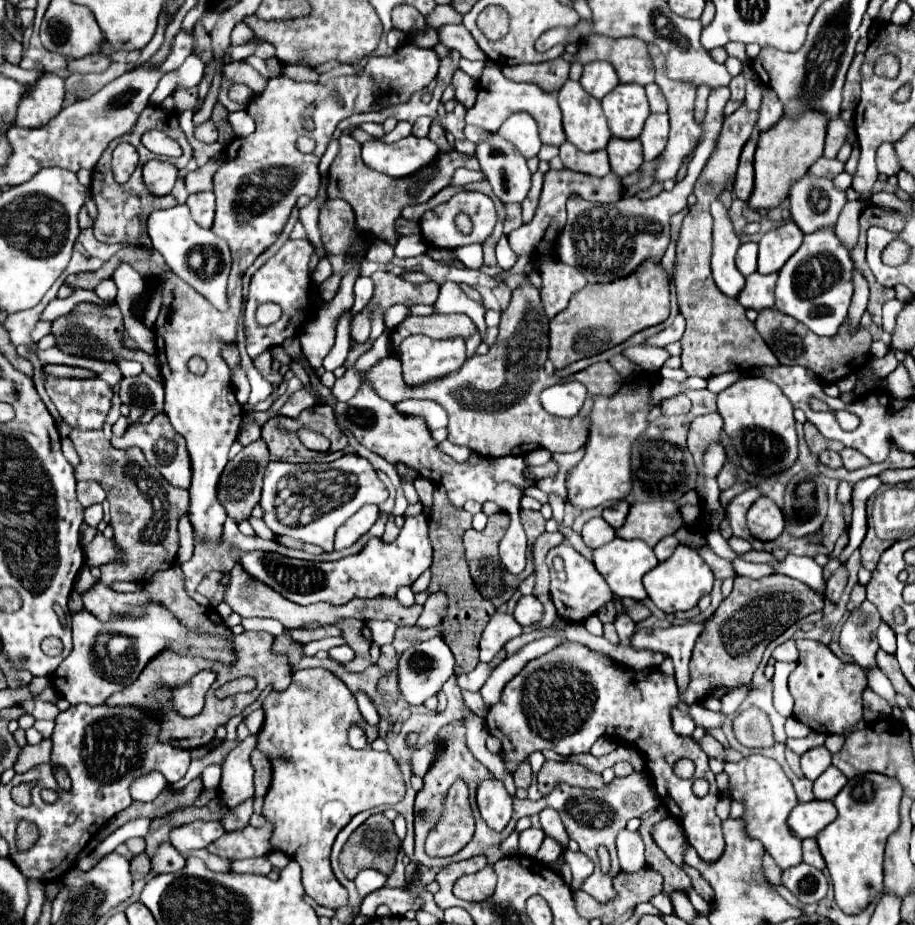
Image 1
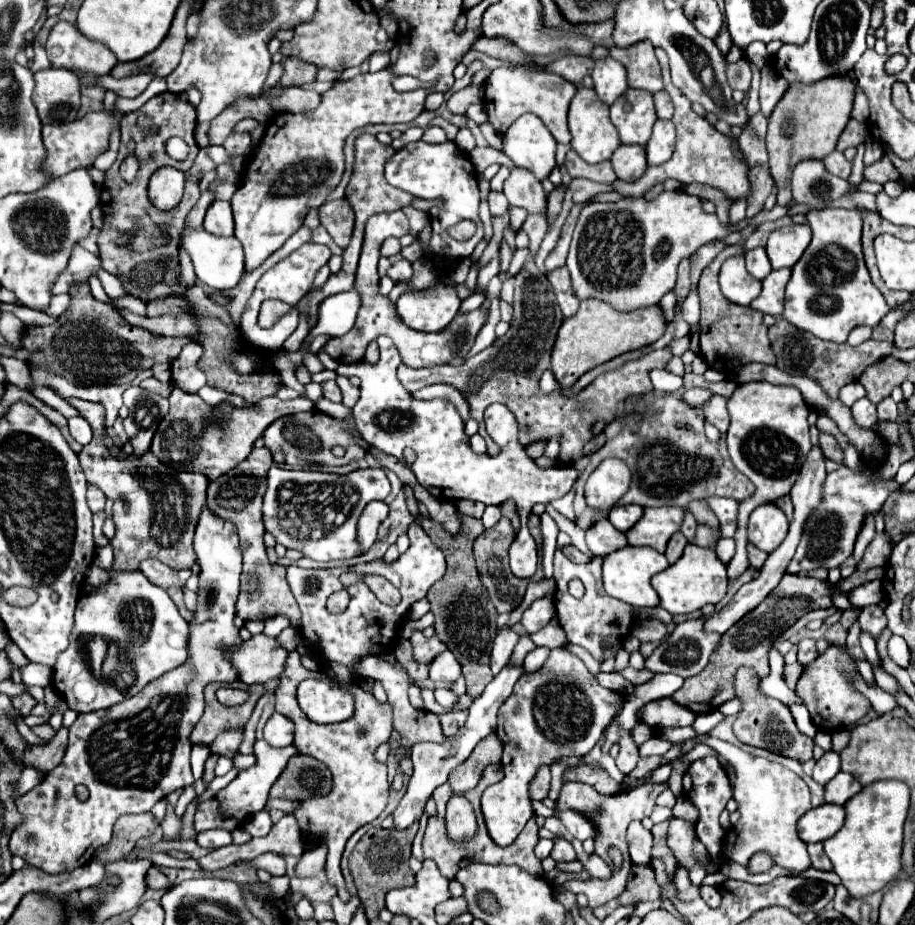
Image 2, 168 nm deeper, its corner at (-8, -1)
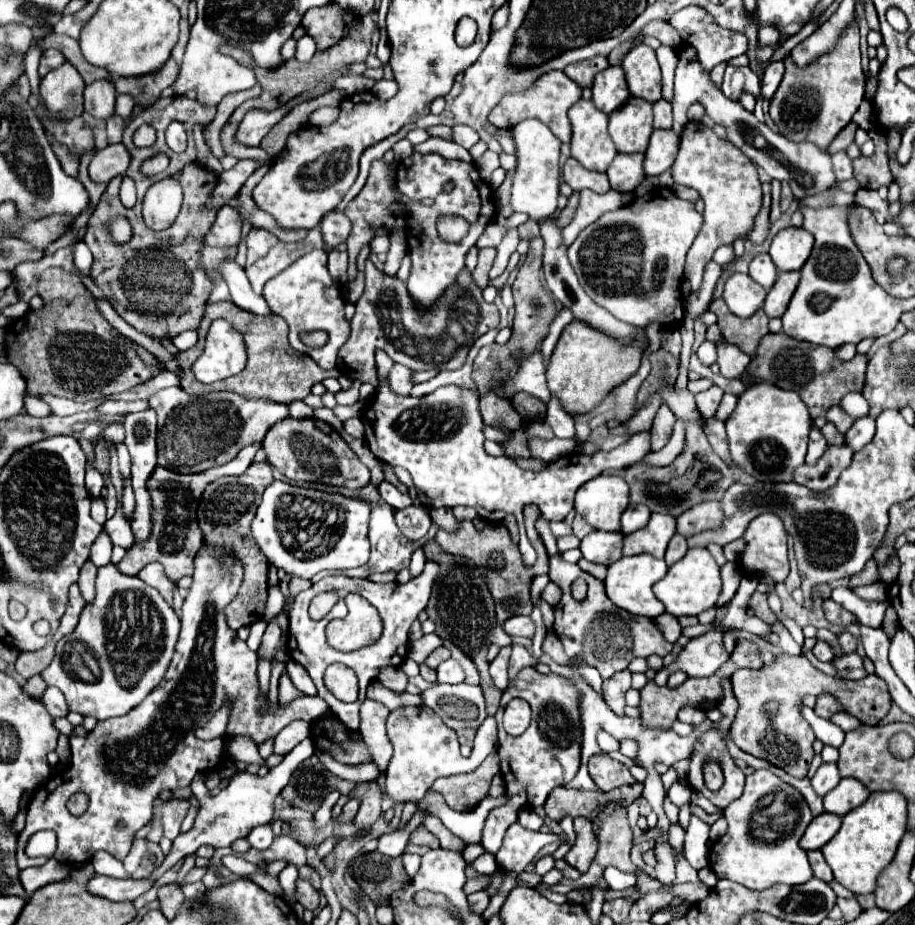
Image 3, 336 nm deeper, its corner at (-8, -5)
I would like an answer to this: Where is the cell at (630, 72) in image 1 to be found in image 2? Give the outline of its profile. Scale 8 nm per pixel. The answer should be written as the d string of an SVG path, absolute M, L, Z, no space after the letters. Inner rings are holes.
M639 41L631 47L609 47L609 55L627 69L629 87L657 93L663 89L661 67L651 41Z

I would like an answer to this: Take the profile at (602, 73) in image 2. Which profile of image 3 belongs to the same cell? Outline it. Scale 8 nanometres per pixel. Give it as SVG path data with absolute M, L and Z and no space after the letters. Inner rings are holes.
M619 65L597 73L595 83L593 83L593 103L599 111L609 115L621 105L625 105L629 97L631 93L627 89L623 69Z

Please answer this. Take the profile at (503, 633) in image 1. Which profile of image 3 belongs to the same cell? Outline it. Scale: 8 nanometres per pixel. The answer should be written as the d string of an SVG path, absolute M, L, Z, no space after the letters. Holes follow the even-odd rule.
M503 647L499 651L499 655L495 657L495 661L491 663L489 671L491 671L491 677L493 677L493 683L497 689L505 691L509 687L509 677L507 677L507 663L509 663L509 653L511 653L511 647Z

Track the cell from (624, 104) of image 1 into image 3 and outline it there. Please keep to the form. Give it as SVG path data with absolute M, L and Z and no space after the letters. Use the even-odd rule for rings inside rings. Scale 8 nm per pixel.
M631 97L621 109L617 109L609 115L609 133L611 133L611 139L619 153L645 153L651 131L653 131L653 113L651 113L649 101Z

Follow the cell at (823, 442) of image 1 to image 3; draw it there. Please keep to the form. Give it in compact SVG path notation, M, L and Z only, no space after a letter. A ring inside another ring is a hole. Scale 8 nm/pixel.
M835 405L833 409L829 409L825 417L827 417L827 421L835 423L835 425L837 425L837 429L839 429L841 433L847 433L847 431L849 431L849 427L855 423L855 419L853 419L851 415L847 415L839 405Z

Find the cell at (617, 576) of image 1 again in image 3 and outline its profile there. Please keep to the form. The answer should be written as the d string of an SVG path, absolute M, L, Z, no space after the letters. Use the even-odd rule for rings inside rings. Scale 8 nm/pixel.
M633 555L633 557L621 557L621 561L615 561L609 571L607 571L607 579L605 579L605 587L607 587L607 597L621 609L633 613L633 615L641 615L641 617L649 617L655 619L659 615L665 613L665 605L653 595L651 587L653 583L657 583L663 575L667 573L667 565L663 559L655 559L651 555Z

